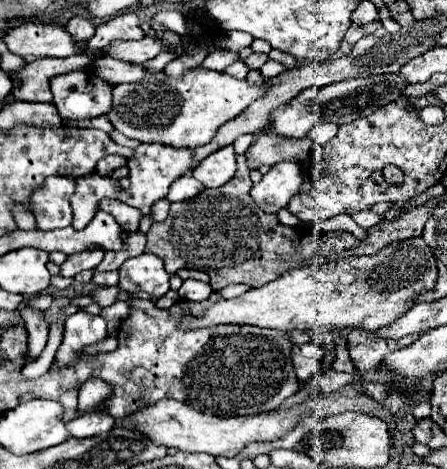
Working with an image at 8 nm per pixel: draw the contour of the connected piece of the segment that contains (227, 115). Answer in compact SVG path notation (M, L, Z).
M192 68L184 78L168 78L164 72L148 74L142 82L116 84L112 90L114 106L106 114L118 132L140 142L160 142L174 148L198 148L208 144L218 128L240 116L258 96L266 94L270 80L252 84L226 72Z

